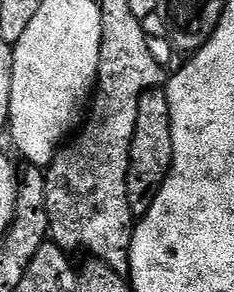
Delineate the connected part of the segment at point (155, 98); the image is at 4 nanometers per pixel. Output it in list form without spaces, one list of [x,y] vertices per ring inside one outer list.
[[[154,87],[140,97],[140,110],[136,112],[136,133],[132,137],[132,149],[128,161],[128,205],[136,217],[144,216],[152,209],[152,201],[160,193],[172,165],[172,113],[168,109],[168,97],[162,87]]]

